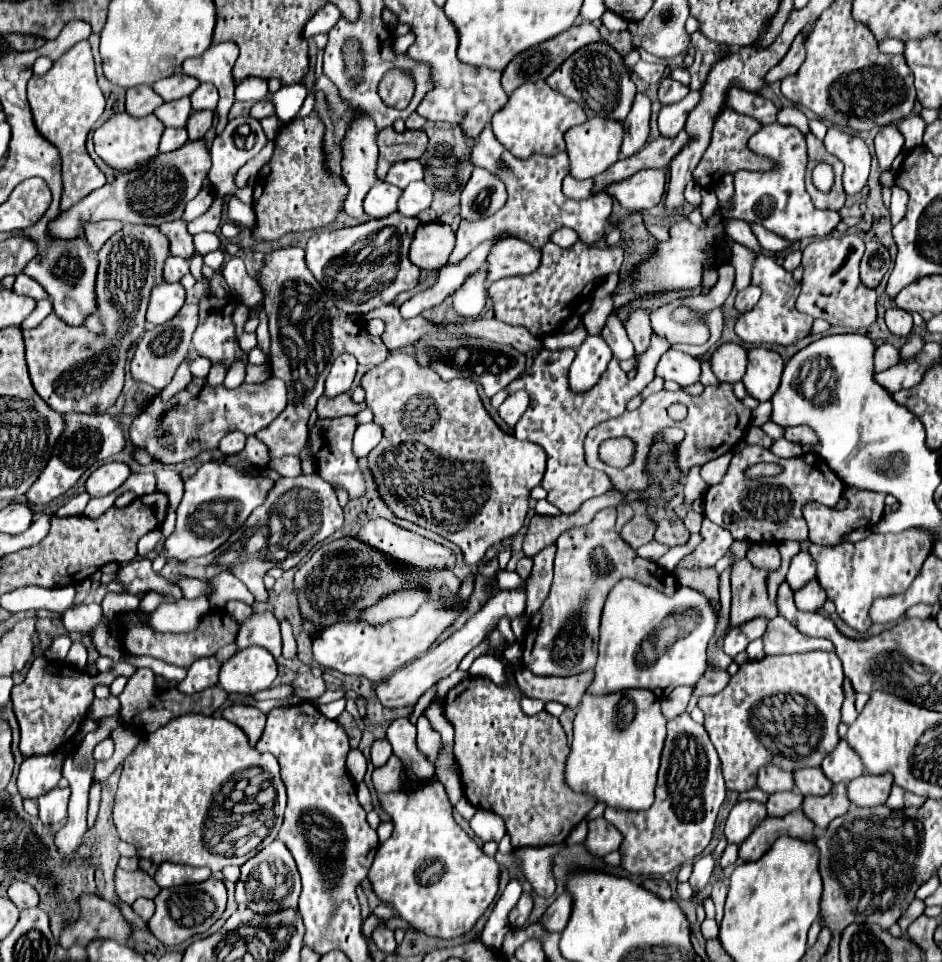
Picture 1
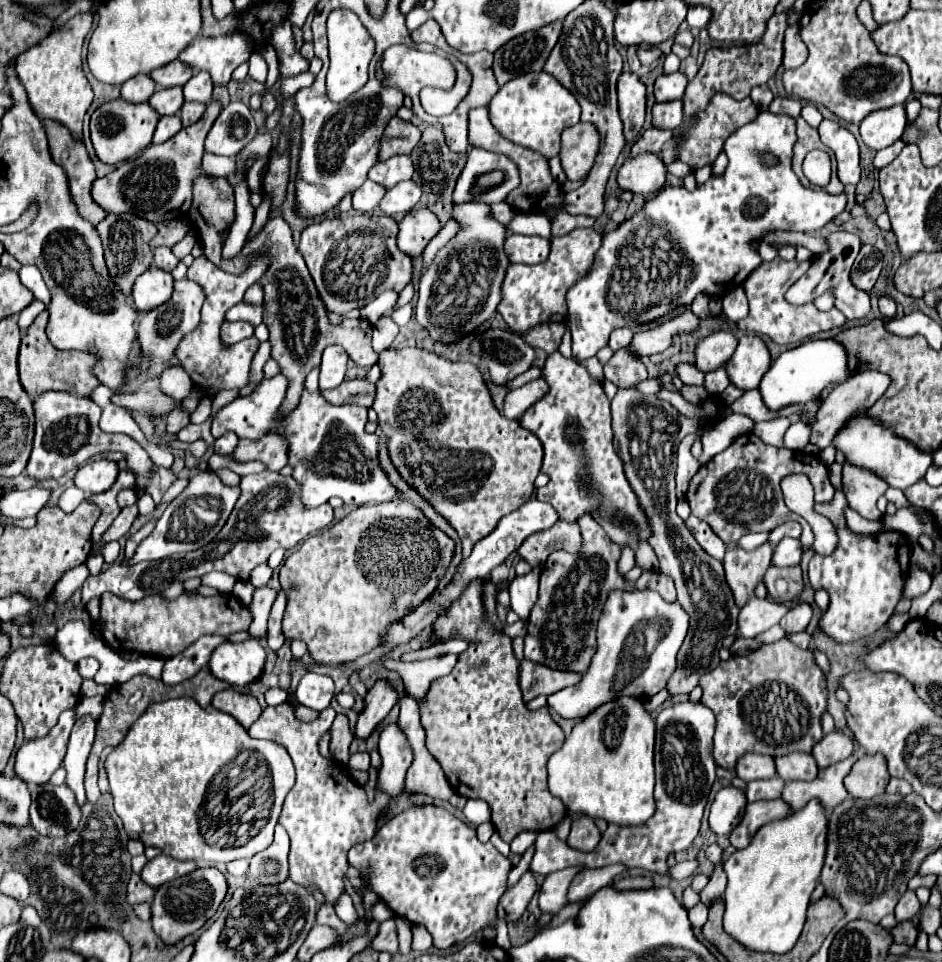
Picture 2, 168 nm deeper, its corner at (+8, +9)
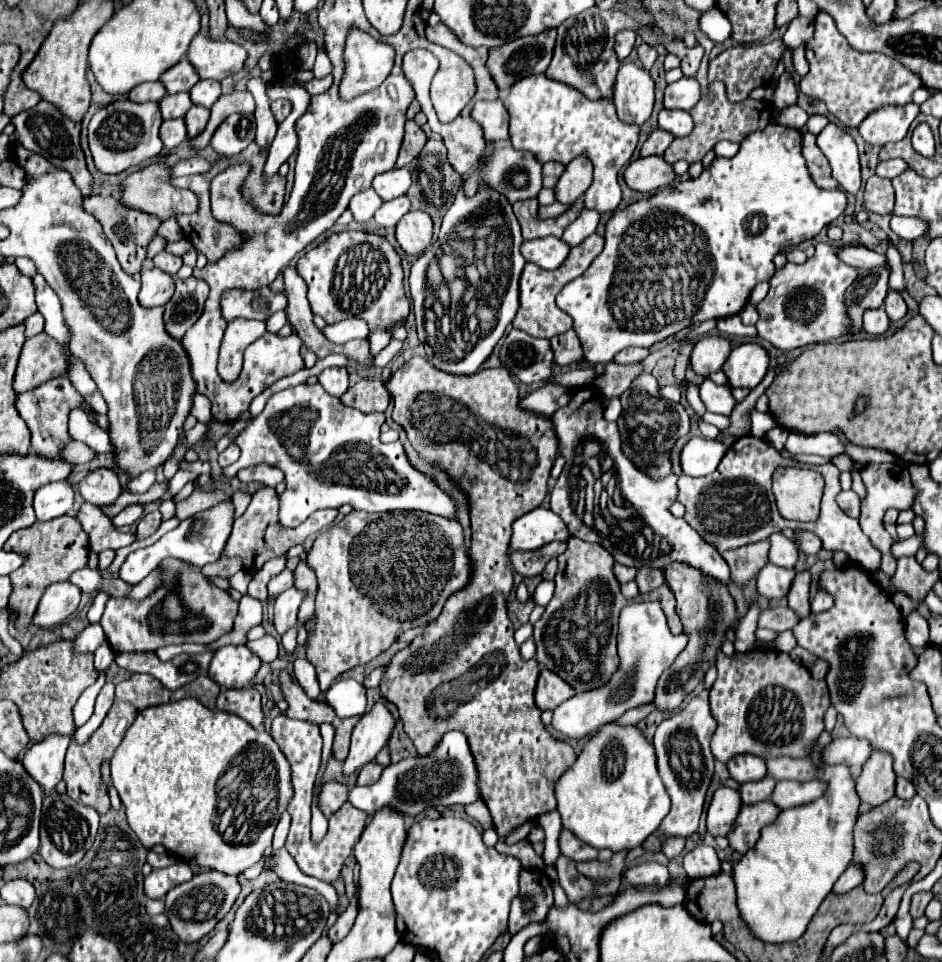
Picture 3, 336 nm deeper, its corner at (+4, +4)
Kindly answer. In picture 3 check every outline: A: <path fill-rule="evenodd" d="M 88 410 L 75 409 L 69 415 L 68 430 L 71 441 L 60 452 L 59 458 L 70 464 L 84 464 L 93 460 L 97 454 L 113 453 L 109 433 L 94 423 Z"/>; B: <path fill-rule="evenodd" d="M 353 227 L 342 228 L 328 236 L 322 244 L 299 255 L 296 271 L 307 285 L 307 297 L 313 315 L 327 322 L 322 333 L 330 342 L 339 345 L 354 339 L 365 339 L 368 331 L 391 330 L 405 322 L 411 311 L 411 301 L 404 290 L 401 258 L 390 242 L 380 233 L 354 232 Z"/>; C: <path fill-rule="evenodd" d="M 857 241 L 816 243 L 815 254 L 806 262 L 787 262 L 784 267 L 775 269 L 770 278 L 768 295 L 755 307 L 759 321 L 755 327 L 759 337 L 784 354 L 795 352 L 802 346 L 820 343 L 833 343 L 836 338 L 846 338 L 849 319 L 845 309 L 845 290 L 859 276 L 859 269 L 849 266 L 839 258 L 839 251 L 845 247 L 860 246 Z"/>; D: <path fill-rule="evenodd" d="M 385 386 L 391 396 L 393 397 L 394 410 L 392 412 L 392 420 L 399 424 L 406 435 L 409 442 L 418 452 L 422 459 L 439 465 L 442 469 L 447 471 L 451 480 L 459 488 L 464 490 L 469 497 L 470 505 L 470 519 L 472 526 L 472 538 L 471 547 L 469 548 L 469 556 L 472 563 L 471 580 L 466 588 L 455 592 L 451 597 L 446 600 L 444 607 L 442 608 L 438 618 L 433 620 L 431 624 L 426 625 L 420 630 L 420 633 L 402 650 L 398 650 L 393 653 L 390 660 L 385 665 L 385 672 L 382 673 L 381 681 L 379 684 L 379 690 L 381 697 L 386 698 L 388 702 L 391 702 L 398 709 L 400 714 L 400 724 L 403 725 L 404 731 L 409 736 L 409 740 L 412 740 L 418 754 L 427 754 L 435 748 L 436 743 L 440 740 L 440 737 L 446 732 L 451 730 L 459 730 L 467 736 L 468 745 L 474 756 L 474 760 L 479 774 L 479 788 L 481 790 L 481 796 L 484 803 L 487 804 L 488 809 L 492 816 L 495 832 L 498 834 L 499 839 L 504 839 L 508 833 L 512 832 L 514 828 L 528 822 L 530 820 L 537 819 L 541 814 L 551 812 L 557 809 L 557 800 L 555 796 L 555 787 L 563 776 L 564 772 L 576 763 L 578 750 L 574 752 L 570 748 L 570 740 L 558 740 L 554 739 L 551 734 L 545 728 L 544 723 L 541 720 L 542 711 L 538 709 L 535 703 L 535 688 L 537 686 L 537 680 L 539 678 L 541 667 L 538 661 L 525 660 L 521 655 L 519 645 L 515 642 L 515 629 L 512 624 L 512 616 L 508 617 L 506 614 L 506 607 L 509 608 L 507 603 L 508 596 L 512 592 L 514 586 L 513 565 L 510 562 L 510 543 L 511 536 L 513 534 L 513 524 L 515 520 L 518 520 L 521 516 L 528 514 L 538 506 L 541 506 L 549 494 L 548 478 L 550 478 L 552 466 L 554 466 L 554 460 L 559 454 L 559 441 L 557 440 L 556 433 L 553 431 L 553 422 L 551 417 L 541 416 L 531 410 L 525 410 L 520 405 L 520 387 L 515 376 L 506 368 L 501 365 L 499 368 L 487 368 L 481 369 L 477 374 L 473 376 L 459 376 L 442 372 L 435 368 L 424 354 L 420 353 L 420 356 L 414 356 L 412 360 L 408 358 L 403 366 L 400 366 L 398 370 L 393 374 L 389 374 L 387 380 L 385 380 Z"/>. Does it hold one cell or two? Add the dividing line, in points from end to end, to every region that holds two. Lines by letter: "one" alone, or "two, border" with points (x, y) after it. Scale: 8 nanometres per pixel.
A: two, border (71, 440), (79, 439), (98, 453)
B: two, border (327, 323), (355, 316), (365, 322), (368, 330)
C: one
D: one

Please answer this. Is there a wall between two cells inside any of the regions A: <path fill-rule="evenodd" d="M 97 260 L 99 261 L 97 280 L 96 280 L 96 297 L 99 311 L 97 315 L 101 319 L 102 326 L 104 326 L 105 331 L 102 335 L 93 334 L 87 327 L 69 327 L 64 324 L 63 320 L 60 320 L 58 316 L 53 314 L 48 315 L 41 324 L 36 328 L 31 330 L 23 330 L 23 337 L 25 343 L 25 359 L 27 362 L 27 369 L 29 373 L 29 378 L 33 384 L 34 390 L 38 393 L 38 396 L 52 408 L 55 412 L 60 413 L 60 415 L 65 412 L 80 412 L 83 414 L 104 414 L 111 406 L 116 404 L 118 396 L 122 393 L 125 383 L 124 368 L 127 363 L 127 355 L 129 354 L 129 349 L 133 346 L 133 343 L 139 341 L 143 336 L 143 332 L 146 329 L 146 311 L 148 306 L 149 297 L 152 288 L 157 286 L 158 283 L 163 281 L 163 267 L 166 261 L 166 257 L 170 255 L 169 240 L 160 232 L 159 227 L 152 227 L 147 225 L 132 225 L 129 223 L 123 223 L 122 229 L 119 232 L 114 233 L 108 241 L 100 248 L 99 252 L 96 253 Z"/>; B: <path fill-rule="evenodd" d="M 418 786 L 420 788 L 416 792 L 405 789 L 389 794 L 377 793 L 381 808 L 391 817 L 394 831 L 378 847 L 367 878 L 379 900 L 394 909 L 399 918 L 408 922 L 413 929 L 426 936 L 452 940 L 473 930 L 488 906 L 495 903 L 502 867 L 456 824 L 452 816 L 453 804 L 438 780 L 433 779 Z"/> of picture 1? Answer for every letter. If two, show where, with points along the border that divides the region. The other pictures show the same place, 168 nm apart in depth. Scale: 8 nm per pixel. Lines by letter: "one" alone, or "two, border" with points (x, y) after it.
A: one
B: one

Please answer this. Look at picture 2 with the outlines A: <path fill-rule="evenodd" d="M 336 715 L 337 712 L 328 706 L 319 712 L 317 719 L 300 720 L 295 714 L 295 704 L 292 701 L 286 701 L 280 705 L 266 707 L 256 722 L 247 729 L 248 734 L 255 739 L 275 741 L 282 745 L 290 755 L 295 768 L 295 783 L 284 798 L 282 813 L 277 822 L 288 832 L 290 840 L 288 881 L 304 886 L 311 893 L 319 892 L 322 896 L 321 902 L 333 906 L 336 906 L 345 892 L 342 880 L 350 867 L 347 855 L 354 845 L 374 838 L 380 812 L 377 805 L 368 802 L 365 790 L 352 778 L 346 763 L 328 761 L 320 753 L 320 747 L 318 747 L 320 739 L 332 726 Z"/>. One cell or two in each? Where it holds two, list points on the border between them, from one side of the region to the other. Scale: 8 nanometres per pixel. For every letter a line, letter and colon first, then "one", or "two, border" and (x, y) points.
A: one

